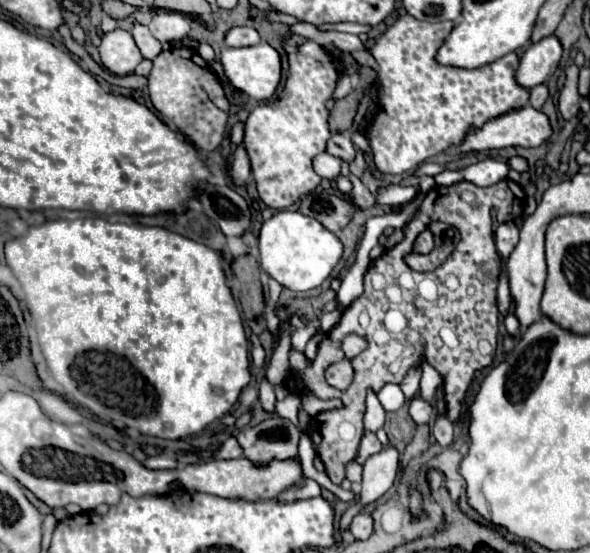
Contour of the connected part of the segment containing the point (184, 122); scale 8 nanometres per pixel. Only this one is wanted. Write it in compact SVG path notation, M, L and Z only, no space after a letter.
M190 48L164 50L160 56L154 58L154 68L148 76L148 92L154 108L164 118L168 118L168 122L176 126L188 142L192 142L198 150L214 150L224 140L228 114L216 108L210 102L208 94L198 84L196 80L198 72L194 70L198 68L198 64L200 64L200 56L196 50L190 50Z

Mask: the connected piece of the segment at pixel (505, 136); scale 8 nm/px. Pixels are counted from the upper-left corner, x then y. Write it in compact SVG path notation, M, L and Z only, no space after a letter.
M530 104L524 106L524 110L512 110L512 114L504 114L500 118L494 118L484 124L480 130L472 130L468 138L456 146L458 152L468 152L468 150L492 150L492 148L506 148L506 146L522 146L522 148L538 148L540 144L548 142L552 136L552 126L550 120L544 112L532 108Z

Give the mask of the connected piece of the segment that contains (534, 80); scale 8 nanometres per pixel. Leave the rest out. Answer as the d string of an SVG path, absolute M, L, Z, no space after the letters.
M550 34L540 42L528 46L528 50L522 54L520 66L516 70L516 80L528 88L544 84L558 68L560 58L562 58L562 44L554 34Z

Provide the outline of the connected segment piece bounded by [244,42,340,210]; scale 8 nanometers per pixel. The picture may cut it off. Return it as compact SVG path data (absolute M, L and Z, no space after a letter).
M306 42L296 54L288 56L288 62L290 62L290 76L278 100L263 102L264 104L256 106L250 112L248 120L244 122L244 146L250 154L252 172L260 198L266 206L276 210L292 206L300 196L312 192L322 180L312 168L312 158L326 150L326 142L330 138L330 128L328 128L330 112L326 110L326 100L332 96L336 88L336 80L340 76L336 60L328 52L324 52L316 42Z

